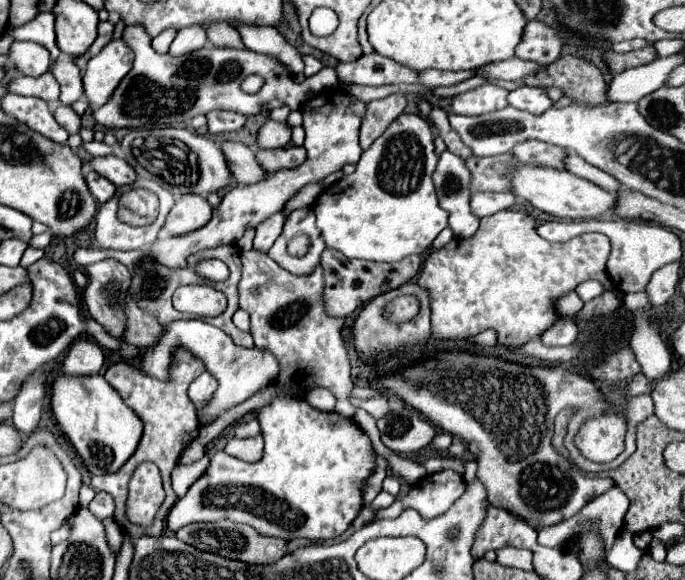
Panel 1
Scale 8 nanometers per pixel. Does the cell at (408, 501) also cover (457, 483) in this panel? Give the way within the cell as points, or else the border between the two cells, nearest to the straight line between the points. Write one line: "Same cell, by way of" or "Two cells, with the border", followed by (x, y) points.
Same cell, by way of (429, 506)

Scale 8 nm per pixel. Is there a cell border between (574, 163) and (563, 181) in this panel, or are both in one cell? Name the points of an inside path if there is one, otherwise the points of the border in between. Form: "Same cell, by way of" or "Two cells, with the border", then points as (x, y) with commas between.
Two cells, with the border (567, 170), (616, 195)

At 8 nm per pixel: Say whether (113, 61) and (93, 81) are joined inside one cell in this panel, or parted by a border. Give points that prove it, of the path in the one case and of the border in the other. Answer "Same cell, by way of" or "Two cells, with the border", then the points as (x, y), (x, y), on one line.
Same cell, by way of (95, 71)

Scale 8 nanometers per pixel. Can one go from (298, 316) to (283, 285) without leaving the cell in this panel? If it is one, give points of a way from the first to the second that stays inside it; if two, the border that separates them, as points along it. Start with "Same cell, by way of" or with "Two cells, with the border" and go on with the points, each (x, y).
Same cell, by way of (302, 307)

